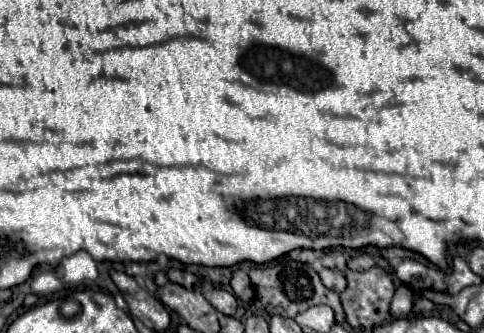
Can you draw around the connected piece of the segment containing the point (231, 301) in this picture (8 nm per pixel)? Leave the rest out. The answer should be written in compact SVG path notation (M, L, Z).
M213 290L211 294L211 300L209 300L219 312L227 314L227 316L233 316L235 310L237 310L237 298L227 292L227 290Z

